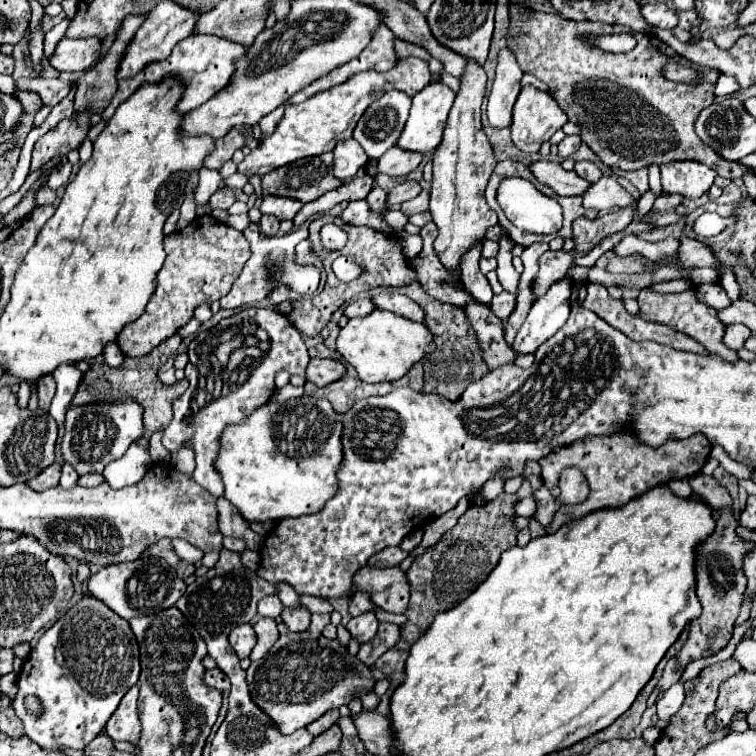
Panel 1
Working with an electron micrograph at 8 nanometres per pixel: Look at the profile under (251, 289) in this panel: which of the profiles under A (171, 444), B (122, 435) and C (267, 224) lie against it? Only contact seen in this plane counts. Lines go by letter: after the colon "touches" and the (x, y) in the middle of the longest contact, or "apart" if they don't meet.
A: touches (248, 305)
B: apart
C: touches (264, 233)

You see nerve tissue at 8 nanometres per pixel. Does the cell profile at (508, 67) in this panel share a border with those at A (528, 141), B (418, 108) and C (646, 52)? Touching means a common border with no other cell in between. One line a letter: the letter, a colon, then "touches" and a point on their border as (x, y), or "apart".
A: touches (514, 105)
B: apart
C: touches (515, 58)

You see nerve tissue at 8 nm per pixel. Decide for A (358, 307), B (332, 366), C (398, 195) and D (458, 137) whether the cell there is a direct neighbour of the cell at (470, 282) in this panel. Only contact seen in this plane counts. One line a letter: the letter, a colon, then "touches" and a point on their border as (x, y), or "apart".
A: apart
B: apart
C: apart
D: touches (462, 257)

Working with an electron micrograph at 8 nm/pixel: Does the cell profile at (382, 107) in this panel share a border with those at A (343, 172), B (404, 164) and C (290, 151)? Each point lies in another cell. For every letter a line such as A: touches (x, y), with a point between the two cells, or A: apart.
A: touches (362, 148)
B: touches (386, 151)
C: touches (368, 107)

